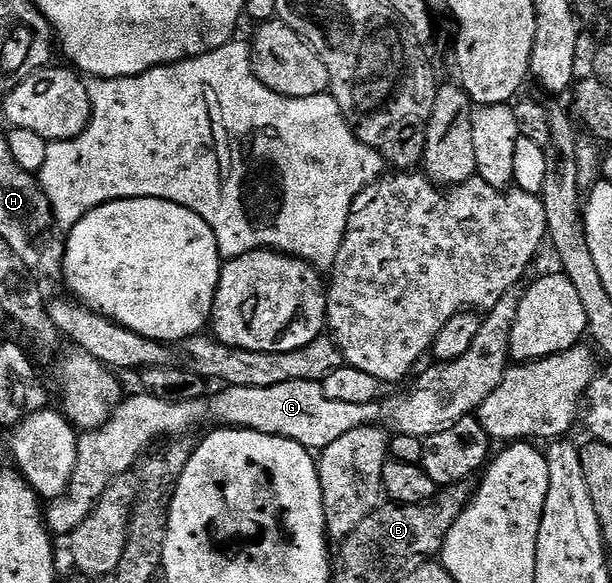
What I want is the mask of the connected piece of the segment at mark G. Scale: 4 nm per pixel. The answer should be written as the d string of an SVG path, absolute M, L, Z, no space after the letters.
M512 291L506 293L498 303L493 306L492 309L482 318L479 330L477 331L477 339L473 339L473 347L469 347L469 351L465 351L465 355L461 355L461 359L453 359L446 363L432 364L432 369L427 369L419 378L414 378L415 386L411 389L411 394L408 397L395 397L392 401L380 400L378 403L372 403L369 405L362 405L361 403L337 403L337 399L328 399L323 390L322 384L318 381L290 381L289 383L276 383L273 387L233 387L228 385L220 388L220 393L212 392L210 396L198 397L192 401L186 401L185 403L165 403L165 399L153 399L153 395L144 393L142 391L136 392L136 397L131 395L124 396L123 400L119 402L119 406L113 410L110 419L105 422L101 427L96 429L89 429L80 432L77 437L77 463L73 467L73 473L71 475L71 481L67 485L66 491L63 496L52 500L51 506L46 506L45 509L45 524L52 534L56 538L66 538L74 529L81 527L81 523L85 521L87 516L95 510L95 506L99 504L101 495L107 488L113 484L114 481L120 480L124 475L130 474L134 470L137 462L154 446L156 443L162 442L164 439L175 439L180 435L187 435L190 429L195 429L198 425L211 425L207 427L226 427L228 429L248 429L249 431L261 431L265 435L277 435L278 437L284 437L289 439L293 443L301 443L301 447L312 451L321 451L325 447L329 447L329 443L333 443L337 439L341 439L341 435L349 435L349 431L357 431L357 427L362 425L380 425L382 428L390 431L392 434L401 435L413 435L414 437L422 437L424 439L437 435L437 431L445 431L449 427L453 427L453 423L457 423L461 419L472 416L480 407L485 403L485 399L489 399L489 395L493 395L493 391L497 391L497 387L501 383L501 379L506 375L509 368L509 354L511 348L509 347L509 335L513 331L513 319L517 317L517 307L519 306L520 294Z

